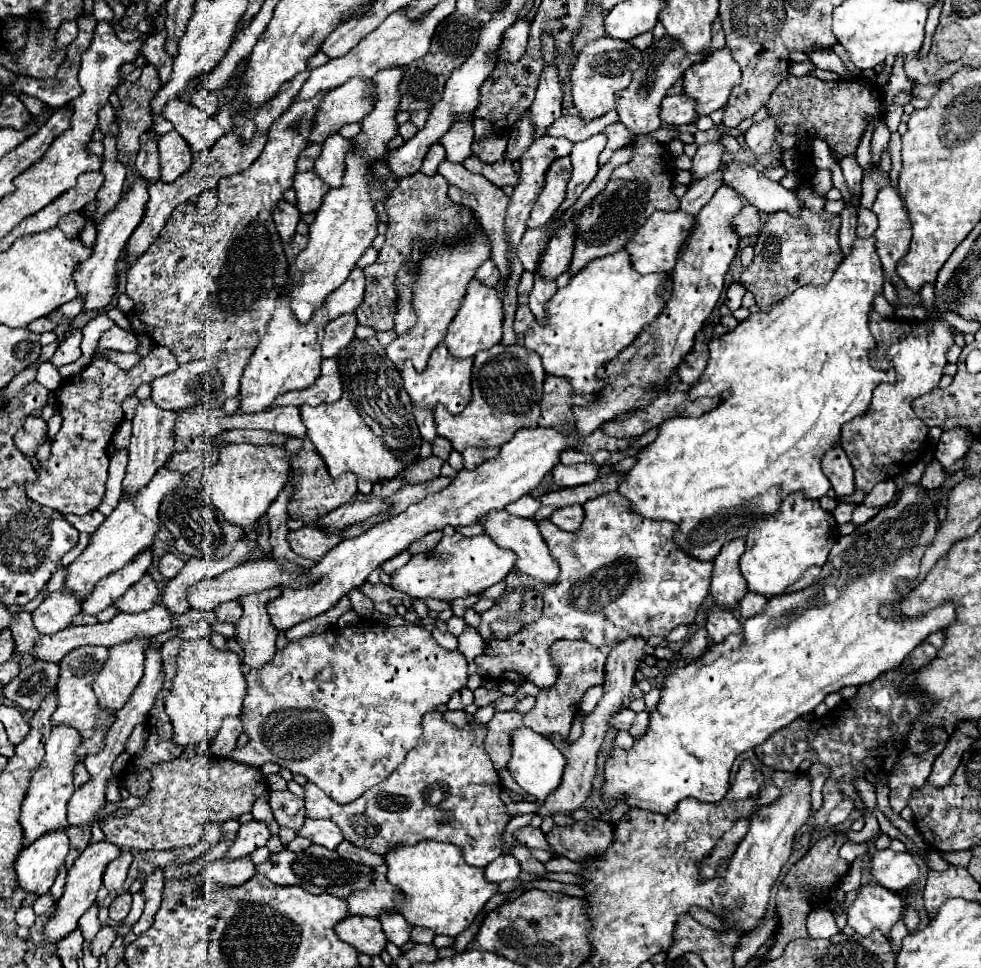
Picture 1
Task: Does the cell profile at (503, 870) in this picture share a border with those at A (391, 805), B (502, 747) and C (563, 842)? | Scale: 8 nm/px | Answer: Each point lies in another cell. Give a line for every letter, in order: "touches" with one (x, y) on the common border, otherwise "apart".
A: touches (492, 860)
B: apart
C: apart

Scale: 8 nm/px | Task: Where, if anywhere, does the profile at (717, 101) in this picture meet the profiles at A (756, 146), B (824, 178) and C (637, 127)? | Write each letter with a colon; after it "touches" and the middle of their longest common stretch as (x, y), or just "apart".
A: apart
B: apart
C: touches (701, 61)

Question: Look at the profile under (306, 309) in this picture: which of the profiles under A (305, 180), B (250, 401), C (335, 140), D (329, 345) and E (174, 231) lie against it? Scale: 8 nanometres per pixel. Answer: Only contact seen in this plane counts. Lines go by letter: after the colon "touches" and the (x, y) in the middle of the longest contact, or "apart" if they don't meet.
A: touches (322, 200)
B: touches (293, 311)
C: touches (344, 167)
D: apart
E: touches (288, 273)

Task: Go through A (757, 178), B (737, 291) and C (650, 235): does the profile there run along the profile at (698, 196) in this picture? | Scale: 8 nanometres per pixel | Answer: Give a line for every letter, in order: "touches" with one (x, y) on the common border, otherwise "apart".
A: touches (721, 174)
B: apart
C: touches (687, 213)

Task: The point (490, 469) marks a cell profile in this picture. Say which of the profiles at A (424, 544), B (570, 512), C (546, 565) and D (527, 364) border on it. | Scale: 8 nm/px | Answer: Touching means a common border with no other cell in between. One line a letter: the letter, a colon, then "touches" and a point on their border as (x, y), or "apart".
A: touches (423, 536)
B: apart
C: touches (488, 512)
D: touches (515, 433)

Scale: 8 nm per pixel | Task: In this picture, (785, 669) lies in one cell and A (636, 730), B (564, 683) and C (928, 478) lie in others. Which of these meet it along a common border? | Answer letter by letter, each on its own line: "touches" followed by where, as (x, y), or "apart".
A: touches (646, 728)
B: apart
C: touches (925, 489)

